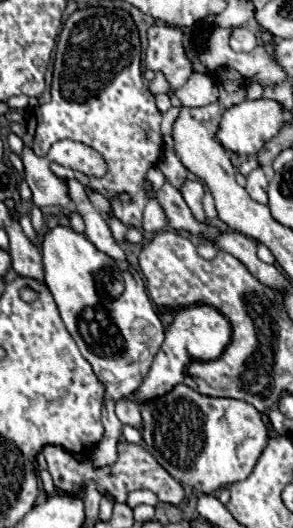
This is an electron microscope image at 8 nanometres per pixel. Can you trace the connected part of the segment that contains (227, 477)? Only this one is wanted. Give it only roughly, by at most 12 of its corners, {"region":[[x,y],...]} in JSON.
{"region":[[184,384],[142,406],[146,450],[204,494],[268,442],[254,406]]}

